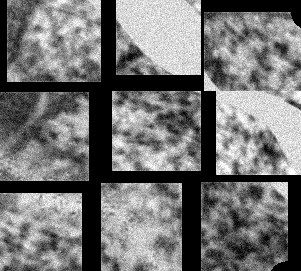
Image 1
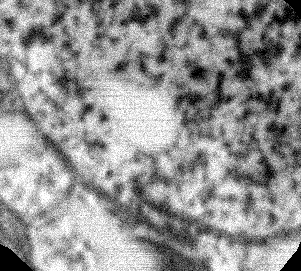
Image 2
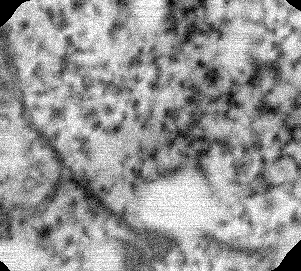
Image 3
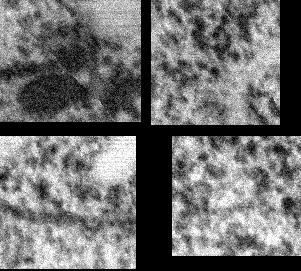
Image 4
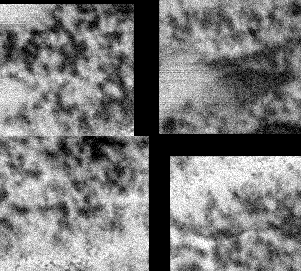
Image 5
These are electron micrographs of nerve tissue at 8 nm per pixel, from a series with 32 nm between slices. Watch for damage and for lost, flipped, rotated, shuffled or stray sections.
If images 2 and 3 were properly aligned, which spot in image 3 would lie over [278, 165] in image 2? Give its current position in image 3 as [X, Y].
[279, 177]

